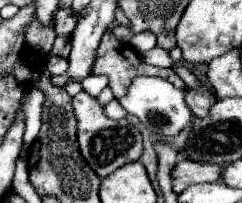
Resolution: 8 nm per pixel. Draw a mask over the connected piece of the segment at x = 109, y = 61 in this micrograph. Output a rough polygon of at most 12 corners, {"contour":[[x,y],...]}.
{"contour":[[113,33],[103,35],[93,73],[109,77],[117,99],[133,79],[161,77],[177,89],[173,69],[147,65]]}

